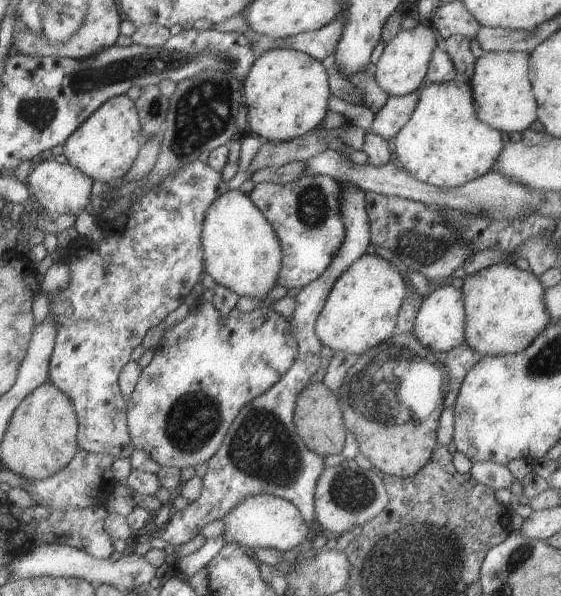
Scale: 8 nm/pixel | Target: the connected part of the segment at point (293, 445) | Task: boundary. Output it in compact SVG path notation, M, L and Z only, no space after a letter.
M340 183L340 215L344 224L345 235L331 263L321 275L308 283L295 295L295 307L288 322L291 333L297 341L297 355L291 367L279 377L275 385L267 388L263 395L255 397L239 409L231 421L221 447L207 462L207 469L202 477L202 491L199 499L189 502L182 510L172 510L165 525L153 533L166 541L169 548L191 541L204 525L222 519L237 503L249 495L272 495L292 503L302 514L308 526L316 527L314 513L314 493L317 479L321 475L323 458L305 447L295 431L293 412L299 392L305 387L311 375L319 369L319 351L321 342L315 337L315 320L319 317L323 304L330 294L335 280L355 259L365 254L371 241L370 224L364 209L364 193L358 188Z

